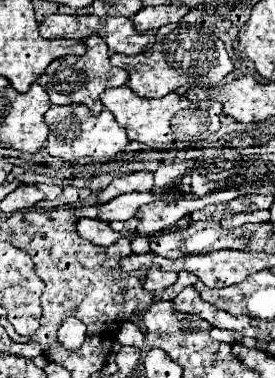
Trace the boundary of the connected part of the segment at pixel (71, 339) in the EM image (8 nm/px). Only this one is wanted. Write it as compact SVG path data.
M66 318L58 330L60 346L76 352L82 346L82 322L78 318Z

